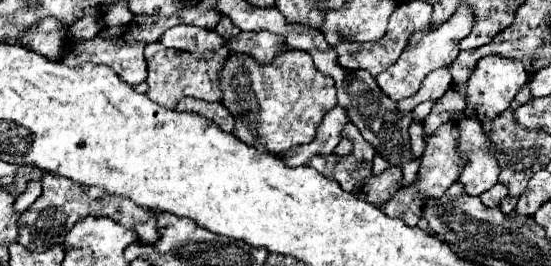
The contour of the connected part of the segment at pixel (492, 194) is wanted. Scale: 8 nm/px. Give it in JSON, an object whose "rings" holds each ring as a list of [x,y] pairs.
{"rings":[[[496,185],[496,187],[488,189],[484,195],[480,195],[480,199],[482,199],[482,203],[490,203],[490,207],[496,207],[496,205],[500,205],[500,201],[502,201],[506,195],[508,195],[506,187]]]}

